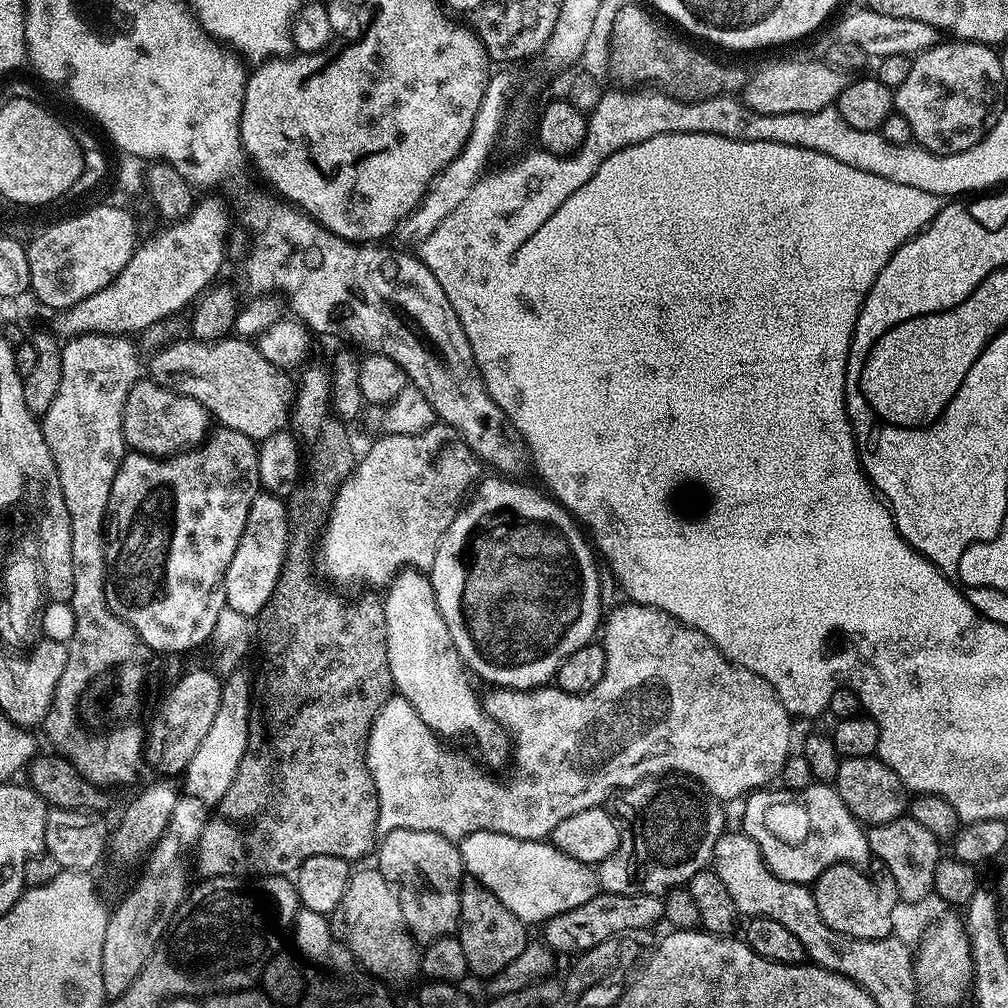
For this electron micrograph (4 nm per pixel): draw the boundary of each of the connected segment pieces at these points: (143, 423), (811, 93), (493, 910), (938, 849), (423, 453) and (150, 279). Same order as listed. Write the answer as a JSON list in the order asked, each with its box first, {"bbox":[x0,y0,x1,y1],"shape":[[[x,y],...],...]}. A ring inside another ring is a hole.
[{"bbox":[122,378,210,458],"shape":[[[141,378],[130,390],[124,403],[122,430],[125,445],[131,451],[145,452],[147,456],[167,458],[203,441],[209,435],[210,417],[194,398],[173,392],[151,378]]]},{"bbox":[744,60,846,114],"shape":[[[784,60],[781,64],[772,64],[762,69],[744,87],[744,103],[762,114],[798,114],[833,107],[842,94],[846,76],[843,76],[844,72],[840,68],[832,68],[816,60]]]},{"bbox":[458,880,530,978],"shape":[[[480,880],[460,881],[460,927],[458,935],[466,953],[469,973],[474,977],[491,978],[514,962],[530,943],[529,929]]]},{"bbox":[867,814,942,903],"shape":[[[905,814],[885,824],[874,824],[867,829],[868,845],[873,857],[884,863],[883,871],[894,878],[897,897],[906,903],[919,902],[933,893],[934,866],[942,855],[942,844],[921,823]]]},{"bbox":[324,422,482,586],"shape":[[[435,422],[421,433],[378,436],[362,452],[355,470],[336,494],[332,511],[326,518],[324,560],[330,567],[345,568],[350,575],[368,584],[384,586],[408,565],[418,570],[431,569],[440,540],[460,512],[470,489],[481,479],[482,461],[460,437],[460,432],[443,422]]]},{"bbox":[50,199,230,338],"shape":[[[202,199],[185,220],[180,223],[169,223],[165,232],[160,232],[144,244],[141,243],[133,252],[130,262],[122,266],[122,270],[98,294],[90,294],[90,298],[82,298],[69,308],[61,308],[50,325],[51,331],[60,338],[73,336],[94,336],[107,334],[110,336],[128,336],[136,332],[142,334],[145,329],[154,324],[167,321],[167,316],[187,309],[213,283],[212,280],[220,272],[220,267],[226,264],[224,245],[228,238],[230,221],[228,212],[220,200]]]}]

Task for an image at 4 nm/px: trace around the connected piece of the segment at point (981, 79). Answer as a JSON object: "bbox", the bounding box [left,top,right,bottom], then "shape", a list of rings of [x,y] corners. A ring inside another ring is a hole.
{"bbox":[894,42,1006,156],"shape":[[[941,42],[925,52],[919,53],[910,66],[910,75],[902,86],[894,89],[895,111],[910,122],[913,141],[919,147],[939,156],[949,156],[969,150],[998,122],[998,118],[1006,110],[1004,104],[1004,76],[1006,70],[1002,66],[1000,56],[995,47],[975,42]]]}

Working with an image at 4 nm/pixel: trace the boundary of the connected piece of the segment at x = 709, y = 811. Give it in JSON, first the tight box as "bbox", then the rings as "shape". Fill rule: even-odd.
{"bbox":[596,774,726,894],"shape":[[[679,774],[653,776],[647,780],[639,780],[633,788],[623,789],[622,796],[624,805],[618,811],[623,824],[620,829],[620,844],[614,854],[610,854],[610,858],[606,858],[596,868],[596,878],[603,891],[614,894],[663,894],[670,888],[687,885],[694,874],[711,865],[712,851],[726,825],[724,812],[720,809],[723,808],[721,801],[709,796],[700,783],[690,776]]]}

